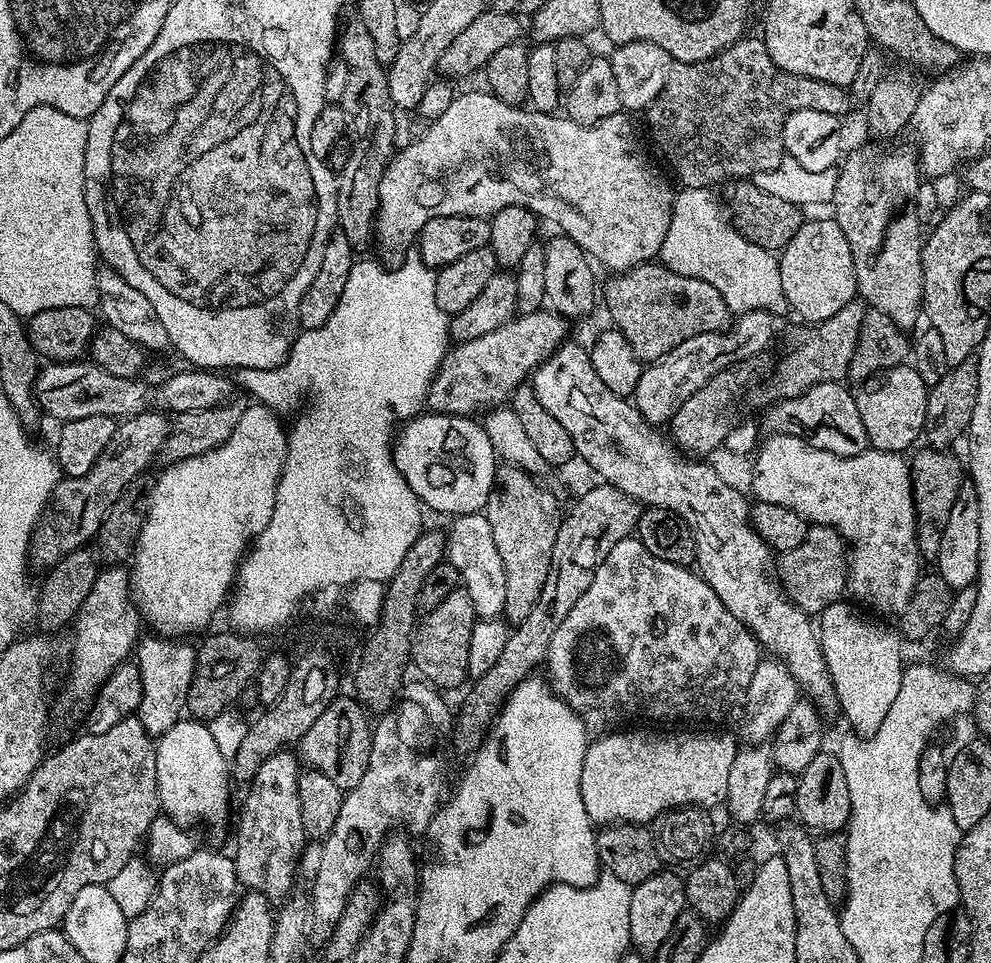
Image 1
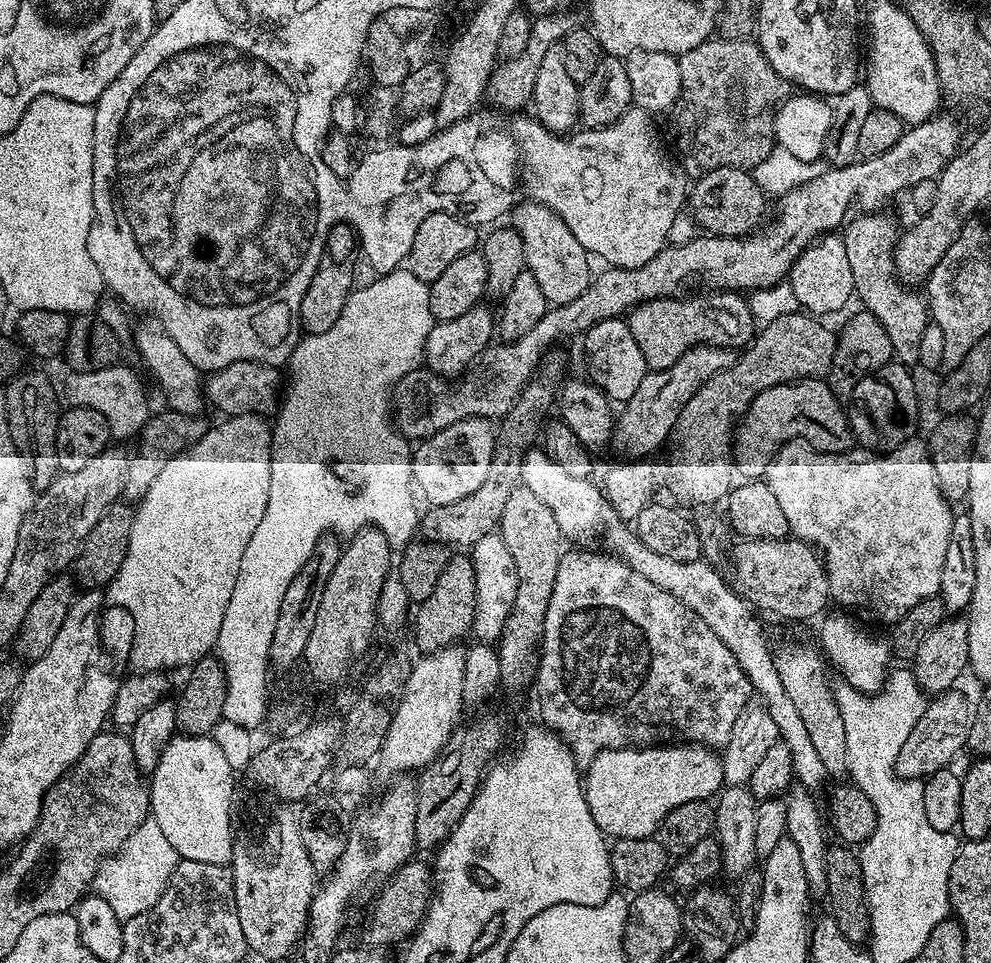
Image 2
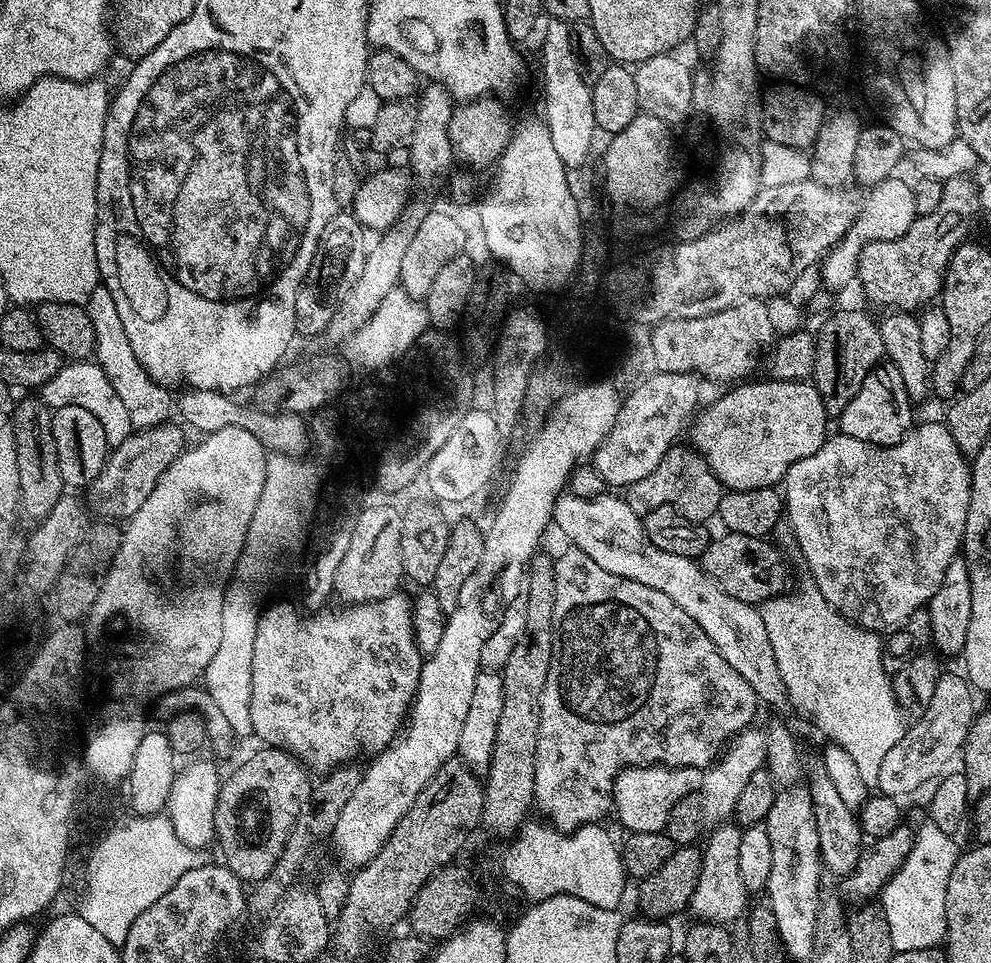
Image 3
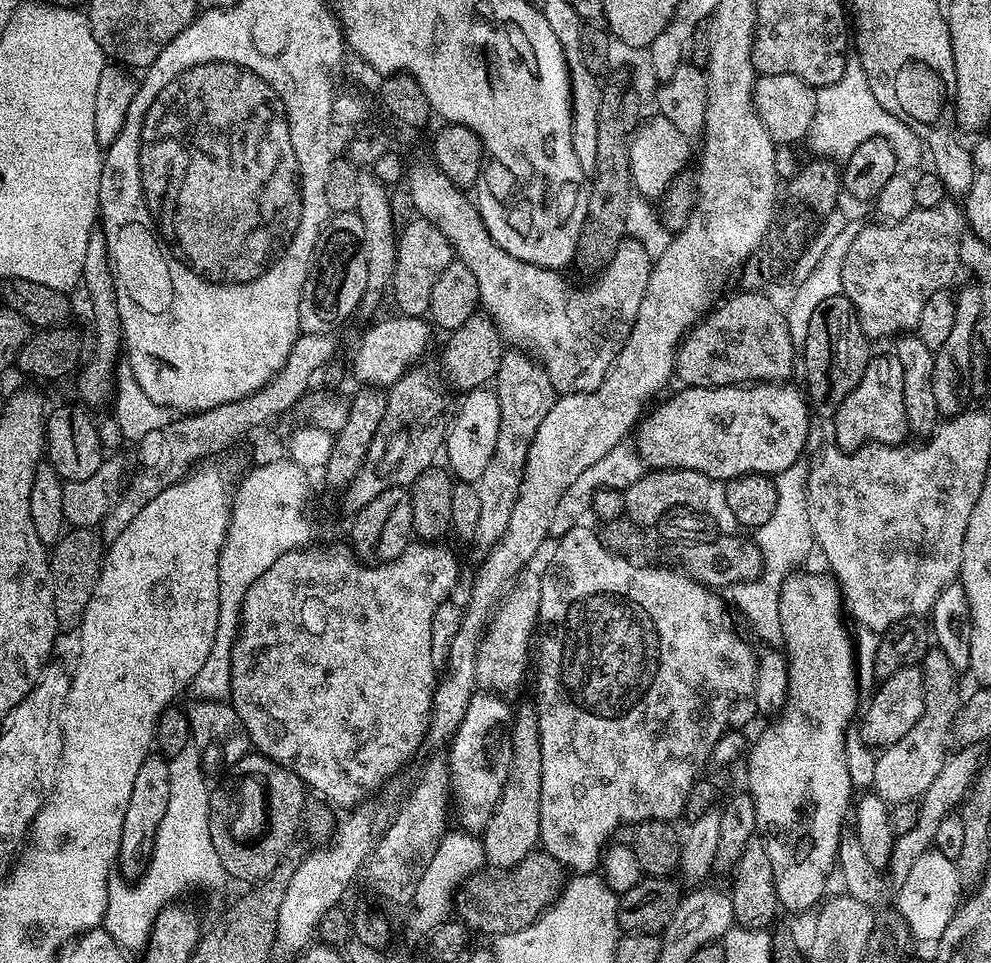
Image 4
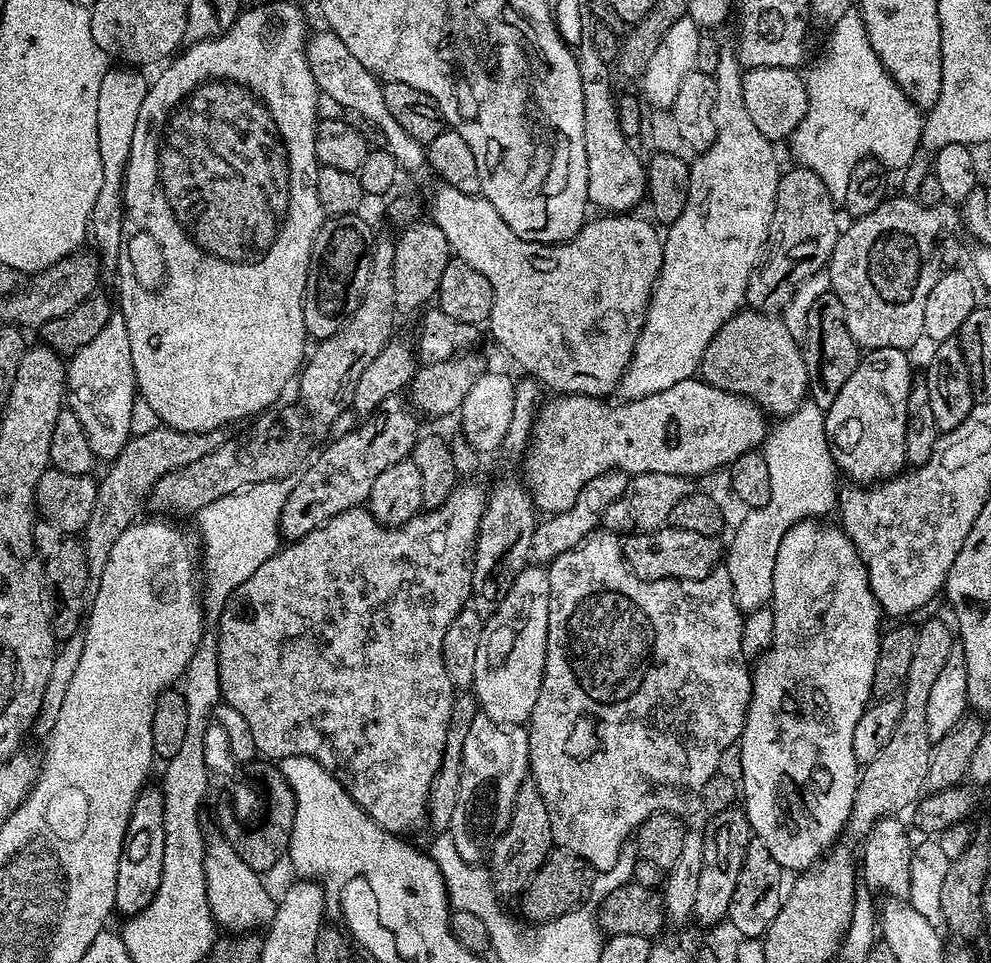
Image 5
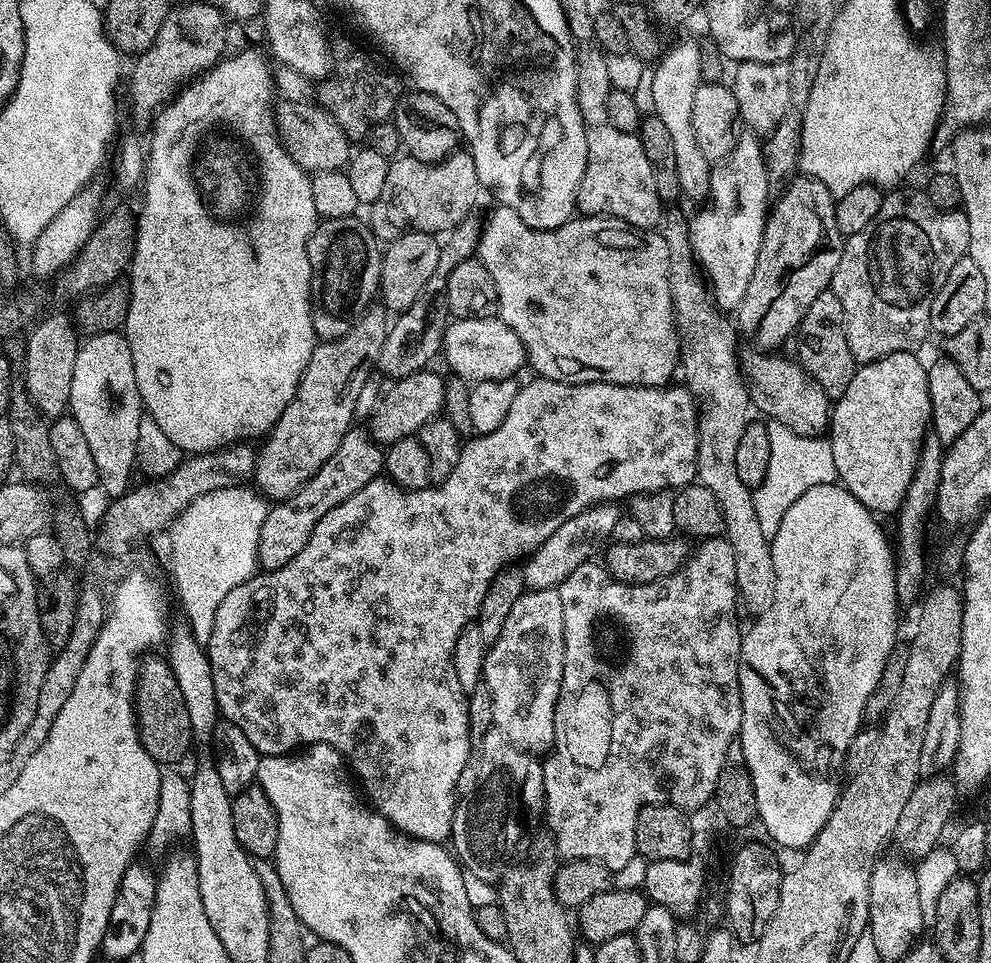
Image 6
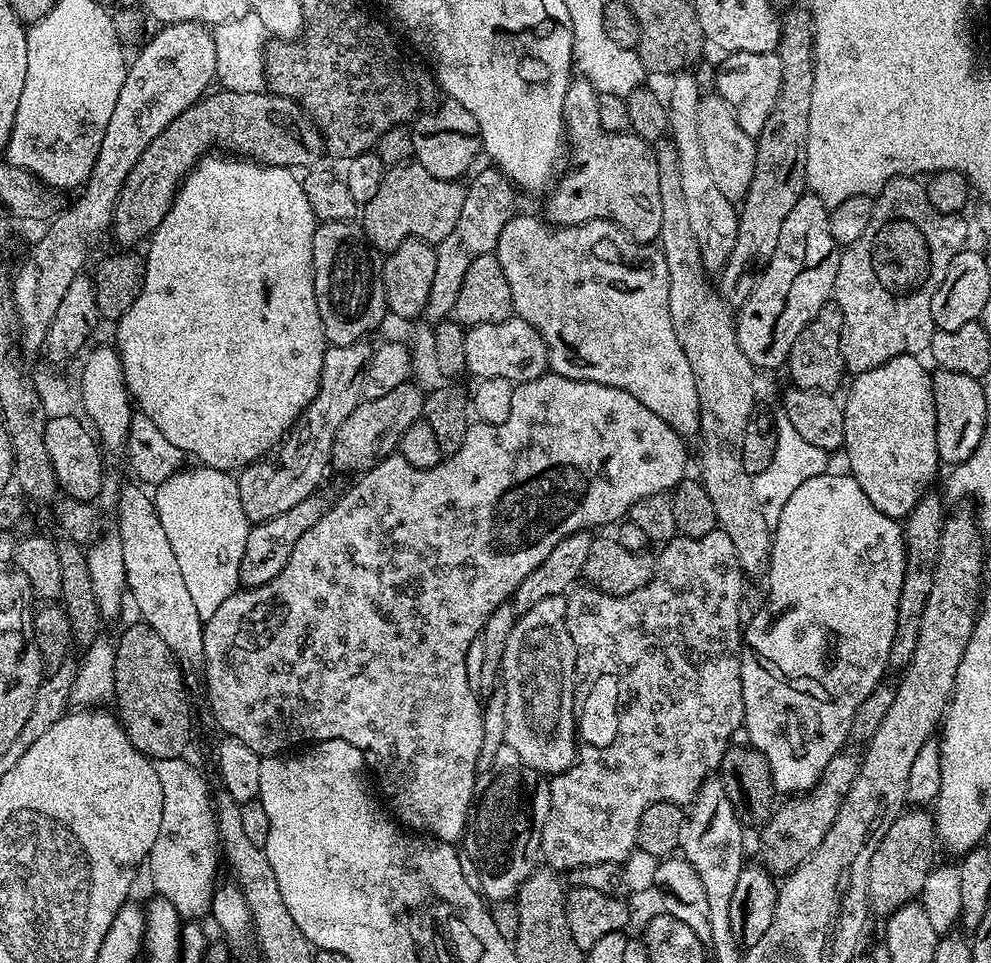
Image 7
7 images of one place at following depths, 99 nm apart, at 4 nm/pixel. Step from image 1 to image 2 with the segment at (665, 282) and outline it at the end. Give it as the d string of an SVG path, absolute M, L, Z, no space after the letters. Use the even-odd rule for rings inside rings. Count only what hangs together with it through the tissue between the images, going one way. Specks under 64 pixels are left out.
M716 290L706 294L710 296L696 295L646 301L627 313L630 333L649 369L666 370L674 366L674 362L678 362L678 358L689 348L701 344L740 350L753 339L754 317L739 291Z

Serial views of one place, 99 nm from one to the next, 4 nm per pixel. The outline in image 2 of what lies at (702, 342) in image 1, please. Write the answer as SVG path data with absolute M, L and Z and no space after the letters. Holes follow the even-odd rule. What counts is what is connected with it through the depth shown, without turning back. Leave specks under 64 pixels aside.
M701 344L695 348L689 348L678 358L678 362L674 362L674 366L670 366L666 370L646 371L638 385L638 390L634 391L634 396L623 405L624 413L618 416L614 424L614 440L615 443L620 443L621 450L626 454L625 457L648 458L659 453L656 451L666 444L671 437L673 428L676 427L682 406L686 406L686 402L690 402L690 398L694 398L694 394L711 376L734 366L736 357L737 353L731 348L715 348L709 344Z

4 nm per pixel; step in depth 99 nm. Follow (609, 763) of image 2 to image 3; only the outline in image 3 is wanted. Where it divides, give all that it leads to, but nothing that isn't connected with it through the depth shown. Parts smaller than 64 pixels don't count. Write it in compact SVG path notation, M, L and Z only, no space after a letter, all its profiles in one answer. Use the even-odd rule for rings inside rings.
M650 764L646 768L623 768L612 787L612 807L620 824L633 832L662 832L668 827L670 810L678 798L693 795L702 779L694 768L665 768L662 764Z

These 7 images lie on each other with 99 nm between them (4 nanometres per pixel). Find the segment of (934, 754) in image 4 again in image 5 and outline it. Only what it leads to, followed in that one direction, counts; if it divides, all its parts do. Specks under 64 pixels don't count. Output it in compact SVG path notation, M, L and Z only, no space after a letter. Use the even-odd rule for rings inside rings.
M928 620L924 625L919 625L914 659L910 661L910 674L906 674L902 689L904 709L898 730L894 730L894 738L886 742L886 750L882 750L882 754L878 754L878 758L874 758L874 762L859 773L854 806L846 825L847 835L867 837L877 820L900 814L907 804L907 808L915 805L925 791L924 783L928 777L934 743L926 730L926 698L930 698L930 690L954 643L954 632L949 628L940 620Z

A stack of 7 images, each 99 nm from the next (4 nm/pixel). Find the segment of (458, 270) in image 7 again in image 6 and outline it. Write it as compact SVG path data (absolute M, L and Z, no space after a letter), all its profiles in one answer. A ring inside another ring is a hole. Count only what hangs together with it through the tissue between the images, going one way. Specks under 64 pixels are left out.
M469 218L461 222L457 228L447 233L446 243L441 247L440 257L438 258L438 270L430 282L426 282L426 290L405 312L399 313L391 321L388 329L388 337L380 351L378 368L381 368L386 375L391 378L409 376L415 372L425 371L432 359L439 357L442 352L444 342L444 332L450 323L450 313L442 299L444 287L448 281L450 270L458 266L458 262L466 262L473 259L480 243L481 225L475 224L475 219Z

